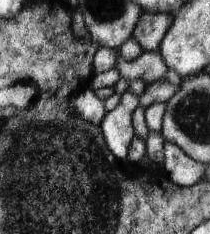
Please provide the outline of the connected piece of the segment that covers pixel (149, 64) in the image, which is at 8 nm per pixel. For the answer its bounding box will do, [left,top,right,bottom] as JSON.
[113,50,167,85]

